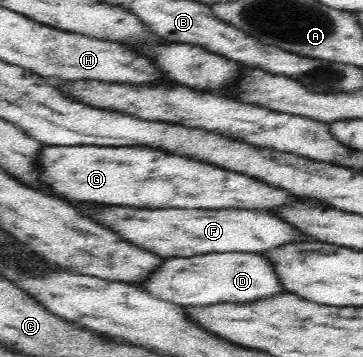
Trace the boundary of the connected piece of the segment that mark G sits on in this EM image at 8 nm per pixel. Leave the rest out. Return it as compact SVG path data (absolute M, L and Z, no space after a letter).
M44 147L42 153L42 179L52 185L56 193L72 201L96 201L104 205L118 207L148 207L148 209L164 209L164 207L180 207L180 209L246 209L246 211L264 211L264 213L280 213L290 203L310 201L308 197L296 197L280 187L272 187L264 181L252 179L250 175L242 175L236 171L228 171L216 167L212 163L156 151L150 147Z

